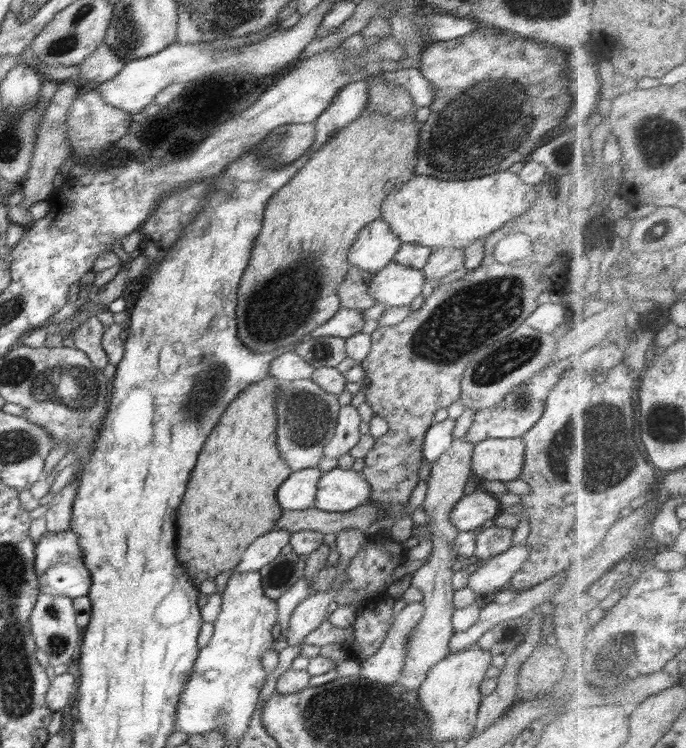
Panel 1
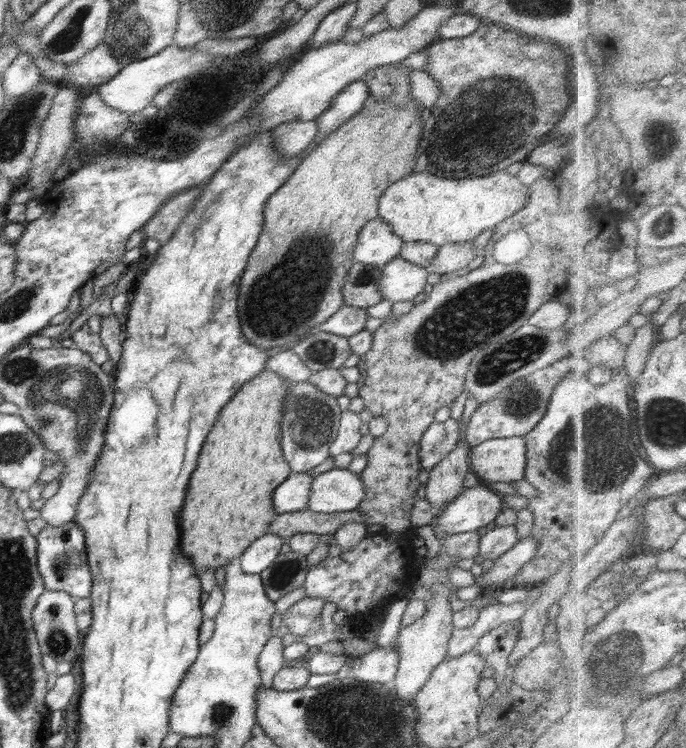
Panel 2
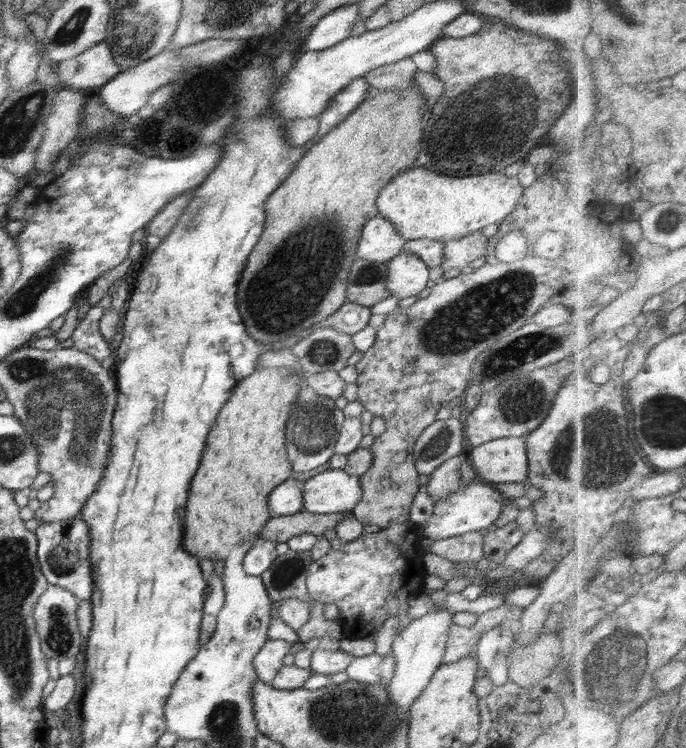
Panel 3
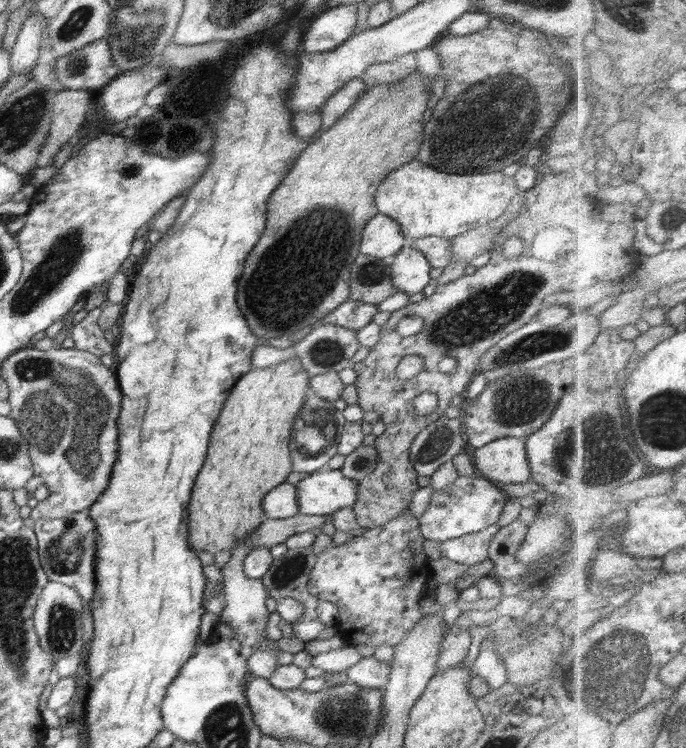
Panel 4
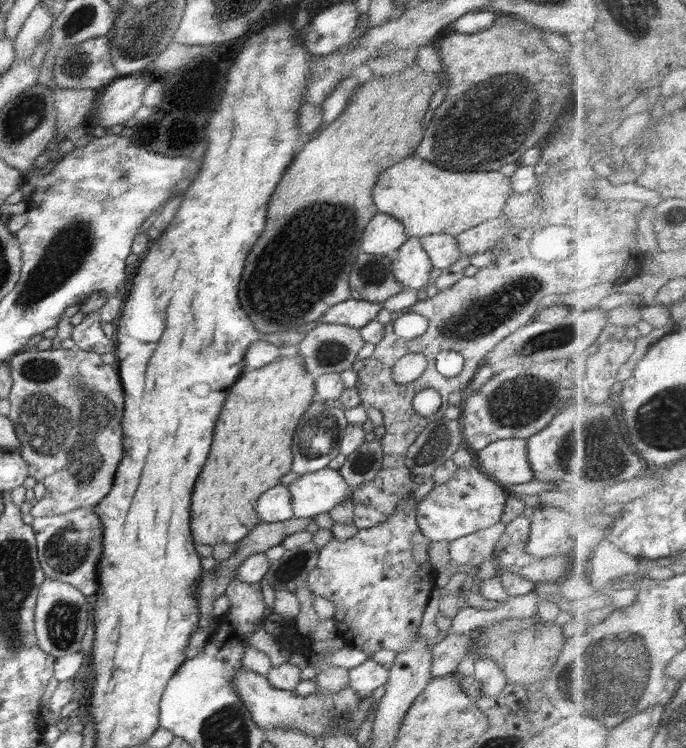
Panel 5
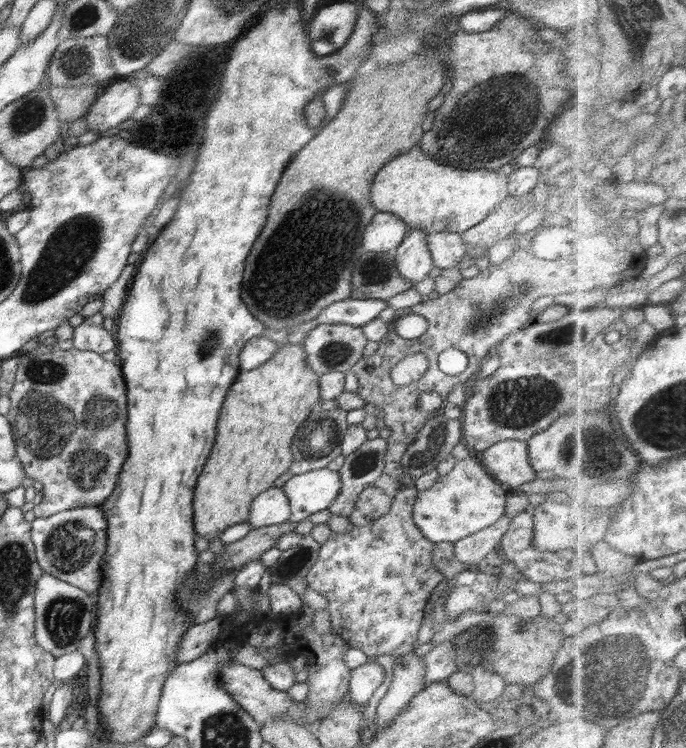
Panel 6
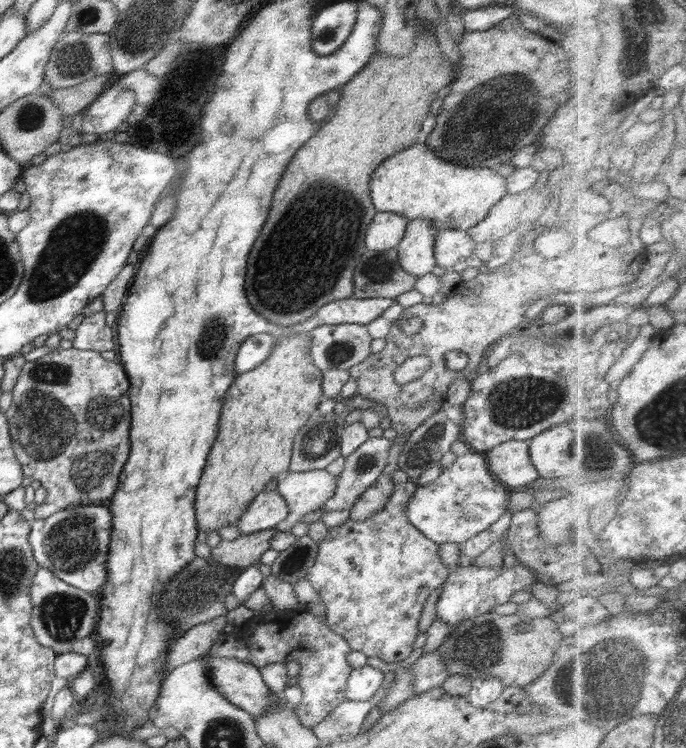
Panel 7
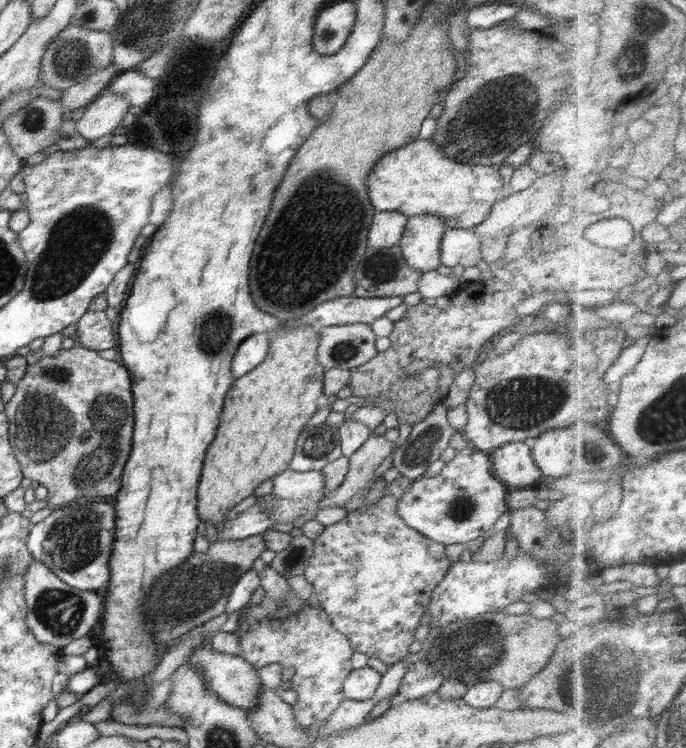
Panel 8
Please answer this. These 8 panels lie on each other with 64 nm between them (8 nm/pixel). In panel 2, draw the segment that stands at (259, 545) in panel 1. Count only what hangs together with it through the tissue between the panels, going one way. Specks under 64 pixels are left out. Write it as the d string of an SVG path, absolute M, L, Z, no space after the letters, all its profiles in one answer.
M267 533L265 536L257 538L240 557L242 571L246 574L260 574L266 570L276 557L280 554L280 548L286 538Z

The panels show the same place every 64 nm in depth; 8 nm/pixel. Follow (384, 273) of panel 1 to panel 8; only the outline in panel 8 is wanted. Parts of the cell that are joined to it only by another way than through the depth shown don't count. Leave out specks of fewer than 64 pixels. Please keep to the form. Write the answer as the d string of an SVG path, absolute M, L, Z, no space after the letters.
M438 215L408 217L398 244L406 263L423 273L435 271L441 265L440 240L447 229L444 219Z

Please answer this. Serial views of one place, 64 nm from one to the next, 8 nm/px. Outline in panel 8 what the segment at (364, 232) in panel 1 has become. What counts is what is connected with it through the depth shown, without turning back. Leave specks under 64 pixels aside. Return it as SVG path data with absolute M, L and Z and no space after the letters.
M376 211L368 232L368 248L390 248L399 244L408 217L402 212Z

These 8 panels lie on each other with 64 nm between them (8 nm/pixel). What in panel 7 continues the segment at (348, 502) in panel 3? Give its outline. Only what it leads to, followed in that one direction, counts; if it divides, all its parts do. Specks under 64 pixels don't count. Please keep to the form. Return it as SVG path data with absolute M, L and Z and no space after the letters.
M288 470L277 478L276 492L284 498L291 515L288 521L275 527L276 531L290 533L299 518L322 508L336 491L336 476L328 470L292 472Z

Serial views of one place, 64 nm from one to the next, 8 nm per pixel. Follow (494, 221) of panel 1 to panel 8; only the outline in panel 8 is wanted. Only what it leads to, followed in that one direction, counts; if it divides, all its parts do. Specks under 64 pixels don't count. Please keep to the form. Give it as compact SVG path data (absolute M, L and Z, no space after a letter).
M416 139L400 148L382 155L368 174L368 196L376 211L402 212L407 217L416 215L438 215L444 219L448 229L473 229L488 218L492 206L503 198L503 178L493 165L462 163L445 155L442 147L432 139Z

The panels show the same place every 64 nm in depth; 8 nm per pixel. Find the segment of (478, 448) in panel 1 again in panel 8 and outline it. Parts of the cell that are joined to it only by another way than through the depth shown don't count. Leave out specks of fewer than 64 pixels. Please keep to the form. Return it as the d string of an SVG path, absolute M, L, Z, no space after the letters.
M530 441L504 444L488 453L491 472L509 489L526 489L543 480L542 473L534 463Z

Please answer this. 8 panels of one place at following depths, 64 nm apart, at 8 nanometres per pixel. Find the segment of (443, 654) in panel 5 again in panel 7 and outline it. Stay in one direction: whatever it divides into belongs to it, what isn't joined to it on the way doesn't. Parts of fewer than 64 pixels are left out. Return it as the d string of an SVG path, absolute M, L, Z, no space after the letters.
M437 649L432 653L424 653L419 659L416 659L411 666L411 672L414 695L442 686L449 676L444 660L442 660L442 654L438 654Z

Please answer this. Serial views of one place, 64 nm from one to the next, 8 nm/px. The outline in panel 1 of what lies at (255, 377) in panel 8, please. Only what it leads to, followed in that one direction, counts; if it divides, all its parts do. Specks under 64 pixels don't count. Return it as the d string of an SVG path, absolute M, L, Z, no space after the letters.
M268 375L263 380L250 384L243 392L238 394L234 402L222 414L218 426L210 432L194 472L190 474L190 482L178 508L178 540L176 540L176 556L184 562L186 573L196 583L196 587L203 580L214 578L225 570L234 569L244 551L256 540L275 529L275 523L283 514L276 500L278 487L292 474L286 460L281 458L277 448L276 398L279 392L281 379Z

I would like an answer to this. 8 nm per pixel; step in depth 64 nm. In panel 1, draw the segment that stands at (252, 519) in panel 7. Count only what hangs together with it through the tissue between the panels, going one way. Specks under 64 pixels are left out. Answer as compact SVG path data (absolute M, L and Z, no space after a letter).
M318 467L292 471L276 491L280 508L284 511L302 511L314 507L322 473Z

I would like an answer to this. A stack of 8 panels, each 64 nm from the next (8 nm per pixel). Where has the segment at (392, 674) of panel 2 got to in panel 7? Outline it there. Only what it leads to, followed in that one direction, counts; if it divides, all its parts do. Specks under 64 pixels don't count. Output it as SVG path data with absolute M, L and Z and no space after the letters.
M370 665L354 669L347 680L345 699L352 702L370 700L382 686L384 676L384 673Z

